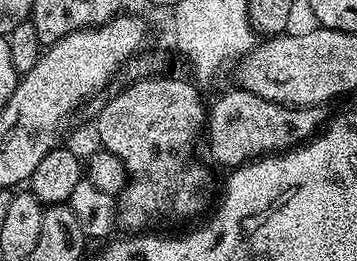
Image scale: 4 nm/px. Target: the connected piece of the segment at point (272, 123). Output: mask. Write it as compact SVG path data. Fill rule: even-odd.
M243 90L224 92L216 101L211 101L206 112L206 140L208 156L224 170L231 170L258 156L285 151L312 139L325 123L321 109L291 108L275 104L266 98L258 98Z

